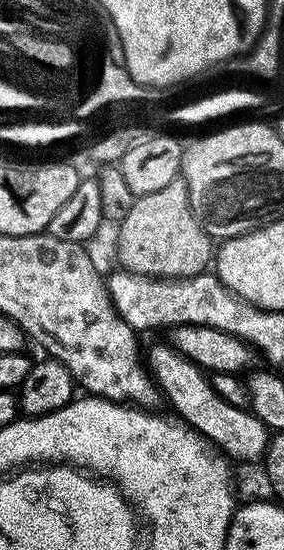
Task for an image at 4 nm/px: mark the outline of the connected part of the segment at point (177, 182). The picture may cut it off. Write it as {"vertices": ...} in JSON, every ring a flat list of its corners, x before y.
{"vertices":[[182,177,174,178,158,192,138,195,133,208,129,208,129,216,117,223,117,230,118,265,134,274,150,278,192,278,204,273,210,262,212,265,213,239,203,231,203,225,195,216]]}

